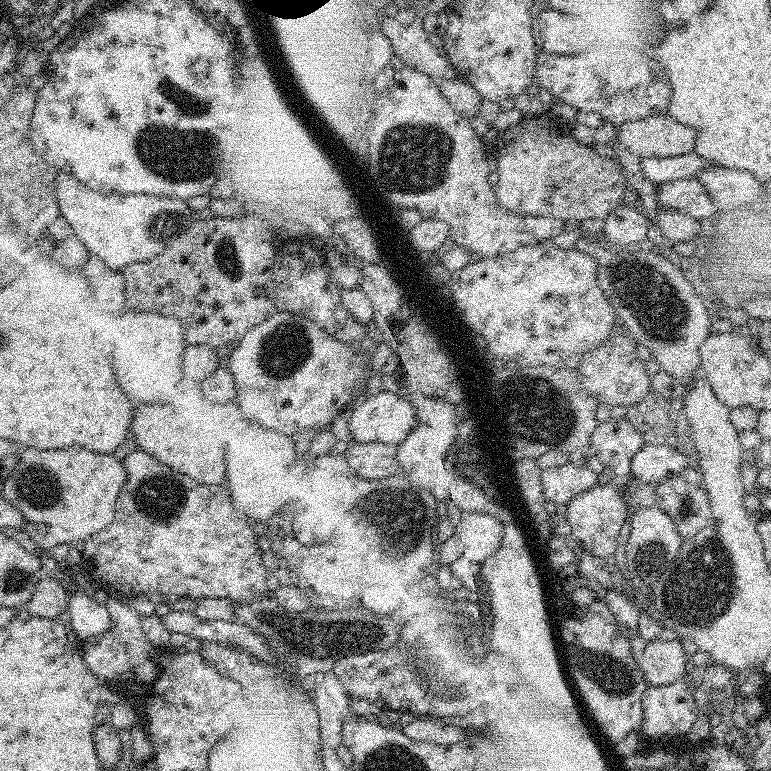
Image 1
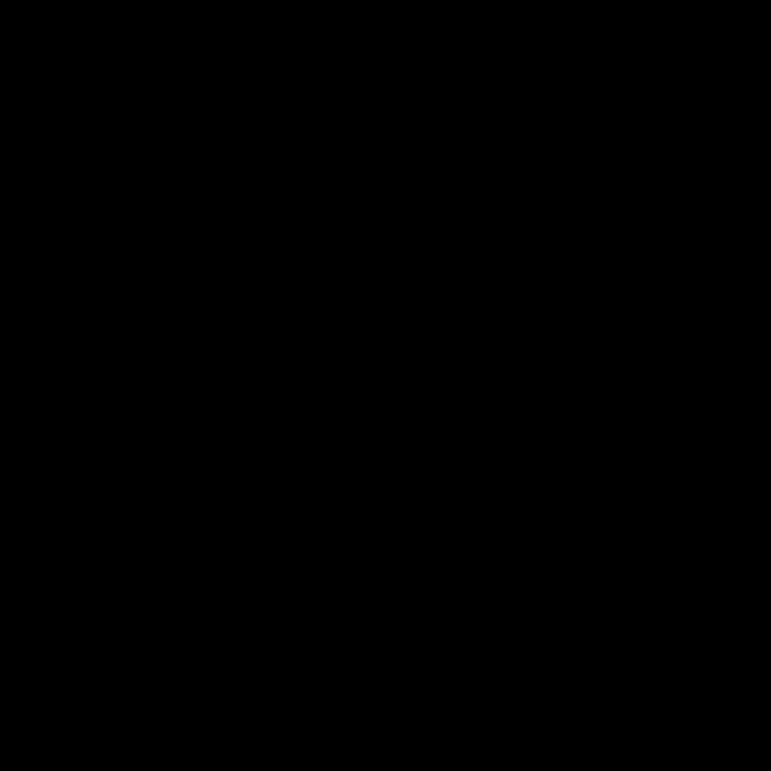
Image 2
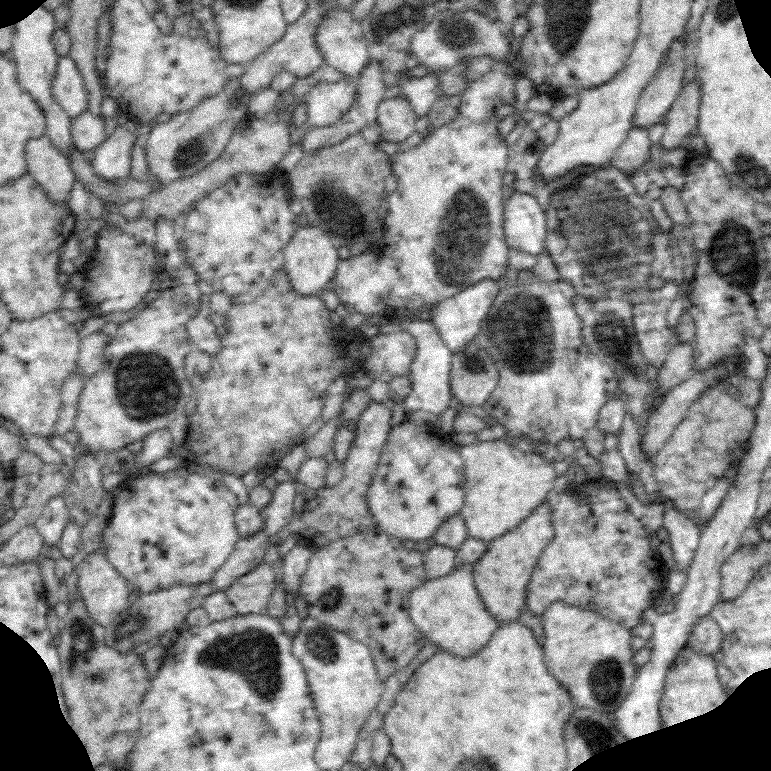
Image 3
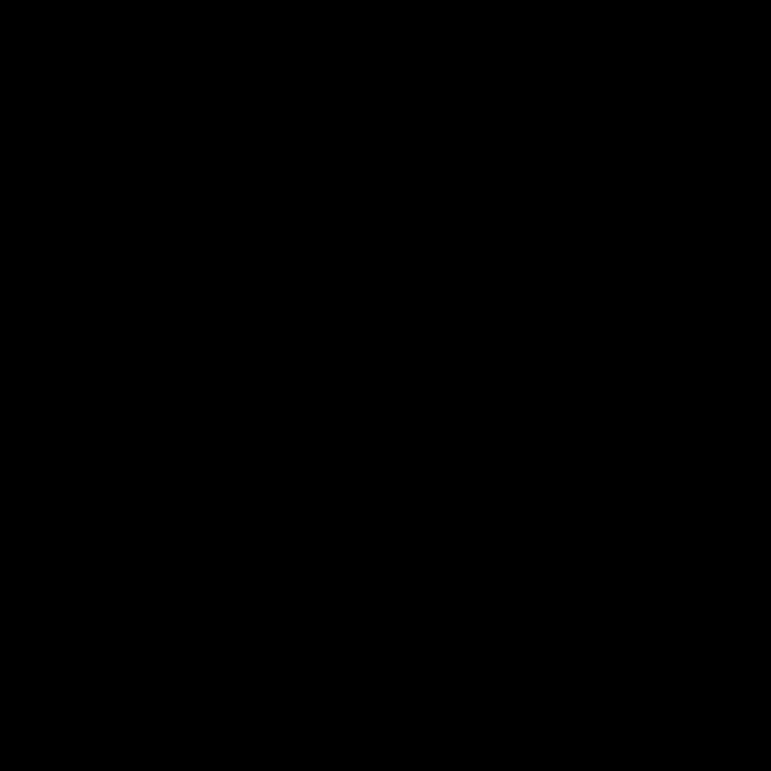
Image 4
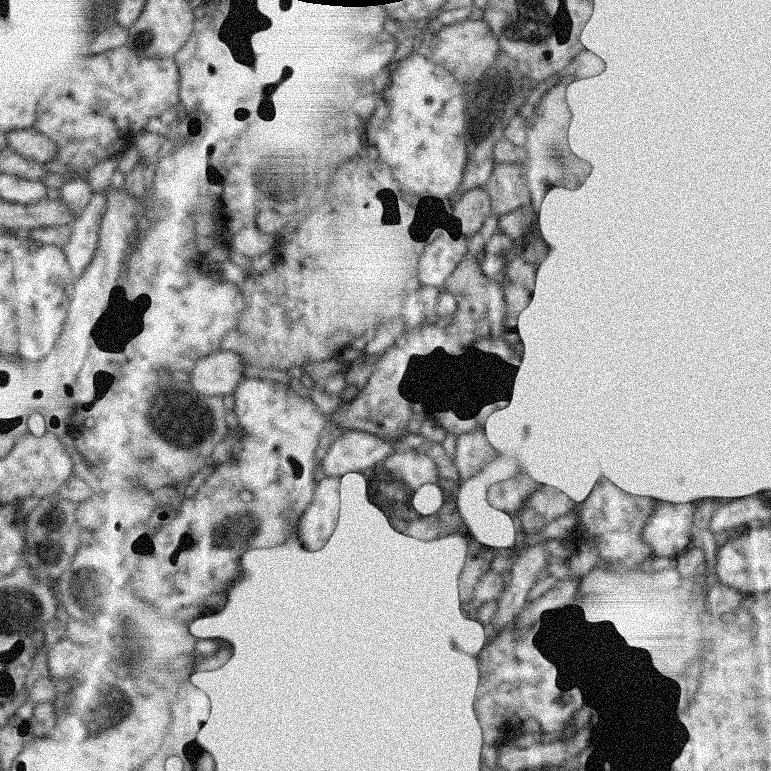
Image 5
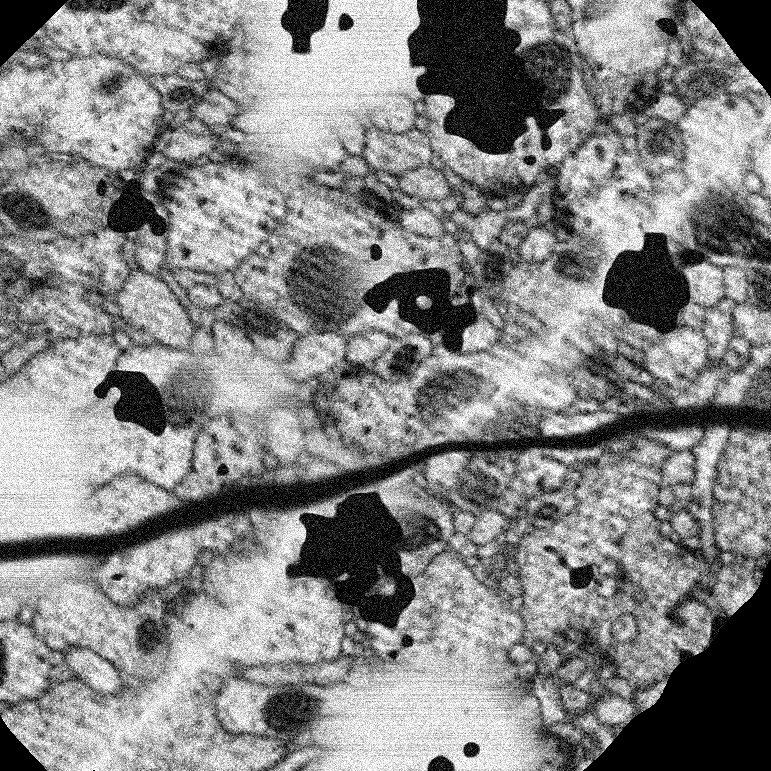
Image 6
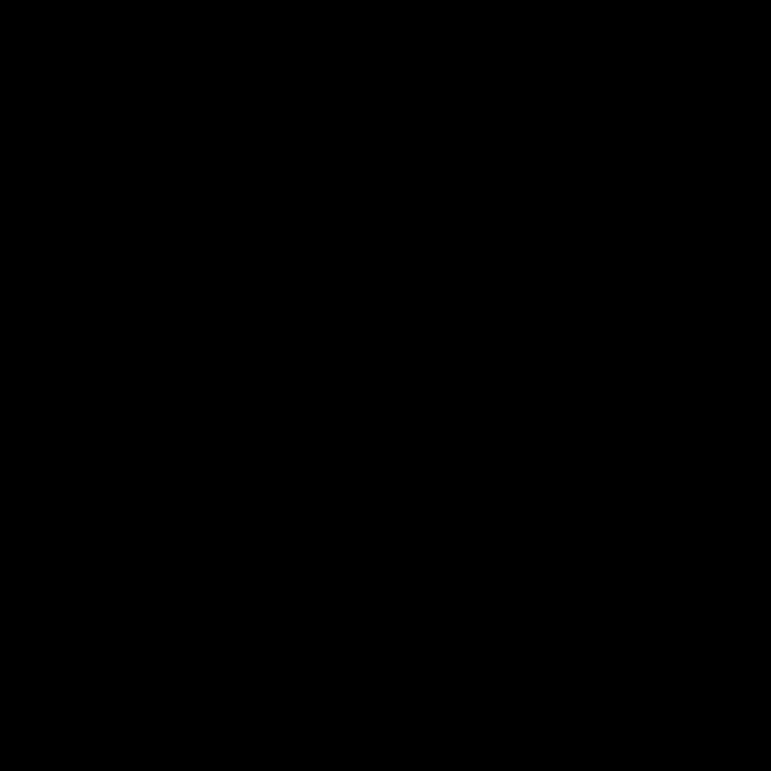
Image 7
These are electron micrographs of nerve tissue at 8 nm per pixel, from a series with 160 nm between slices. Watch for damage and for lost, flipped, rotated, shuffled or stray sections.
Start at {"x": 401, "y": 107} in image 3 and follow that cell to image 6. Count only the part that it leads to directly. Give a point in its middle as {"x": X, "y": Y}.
{"x": 700, "y": 280}

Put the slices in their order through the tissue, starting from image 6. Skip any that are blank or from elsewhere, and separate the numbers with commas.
6, 5, 3, 1

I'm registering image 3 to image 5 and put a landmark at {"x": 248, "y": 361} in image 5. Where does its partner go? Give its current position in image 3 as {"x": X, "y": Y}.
{"x": 303, "y": 274}

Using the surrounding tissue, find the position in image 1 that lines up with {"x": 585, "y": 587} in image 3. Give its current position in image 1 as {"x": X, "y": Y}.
{"x": 150, "y": 511}

